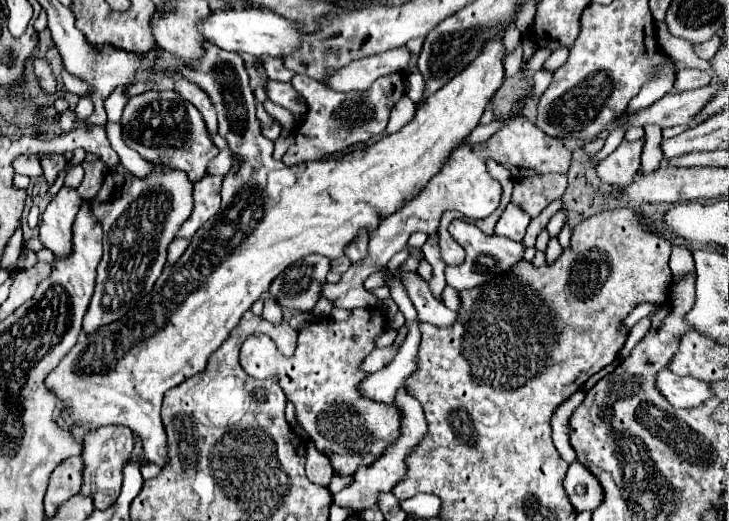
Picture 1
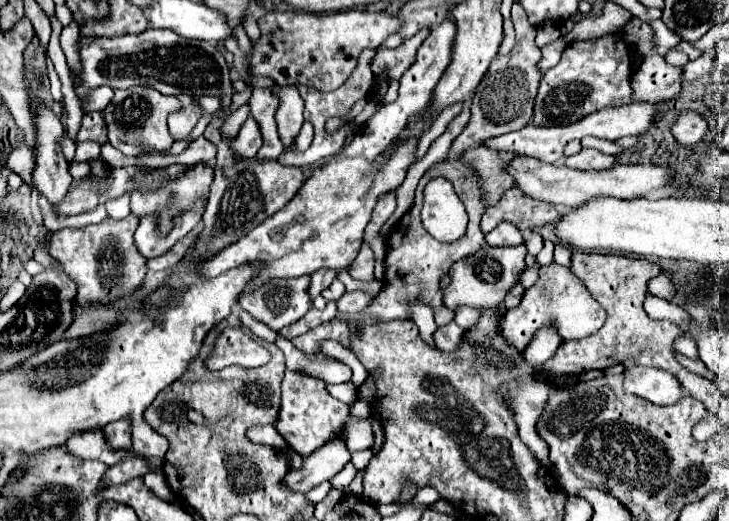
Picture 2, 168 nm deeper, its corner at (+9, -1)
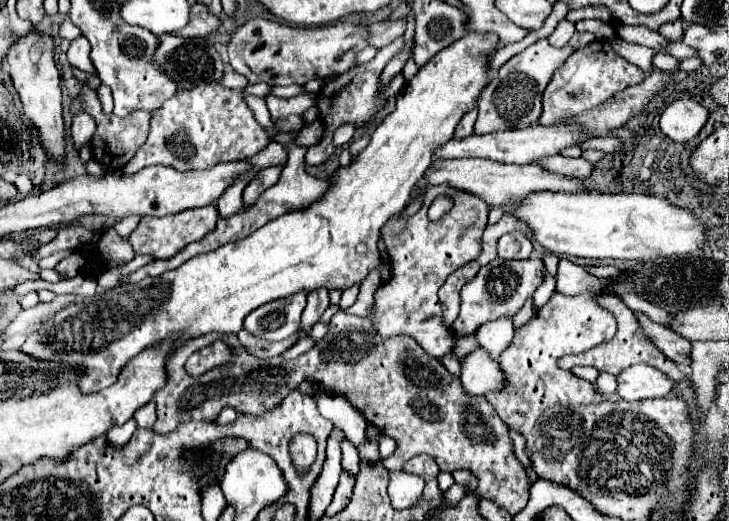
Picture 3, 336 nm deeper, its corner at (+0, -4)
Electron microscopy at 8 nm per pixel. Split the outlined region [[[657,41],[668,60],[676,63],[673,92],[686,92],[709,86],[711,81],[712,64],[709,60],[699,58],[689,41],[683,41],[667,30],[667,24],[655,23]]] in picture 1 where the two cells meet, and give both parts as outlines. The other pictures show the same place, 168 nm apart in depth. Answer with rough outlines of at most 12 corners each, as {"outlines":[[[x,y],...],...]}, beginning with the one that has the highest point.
{"outlines":[[[655,23],[661,51],[676,66],[711,73],[711,61],[699,58],[689,41]],[[678,66],[673,92],[709,86],[711,73]]]}

